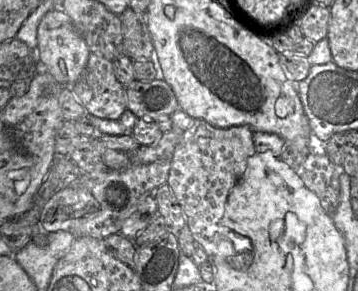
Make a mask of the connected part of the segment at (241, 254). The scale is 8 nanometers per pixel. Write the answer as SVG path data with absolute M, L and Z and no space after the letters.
M193 119L192 124L181 133L181 140L173 154L166 183L178 200L184 217L197 246L204 249L212 263L227 262L236 270L245 270L251 264L252 245L250 239L221 224L228 194L242 176L248 159L256 151L253 143L254 131L248 126L218 128L202 119Z

